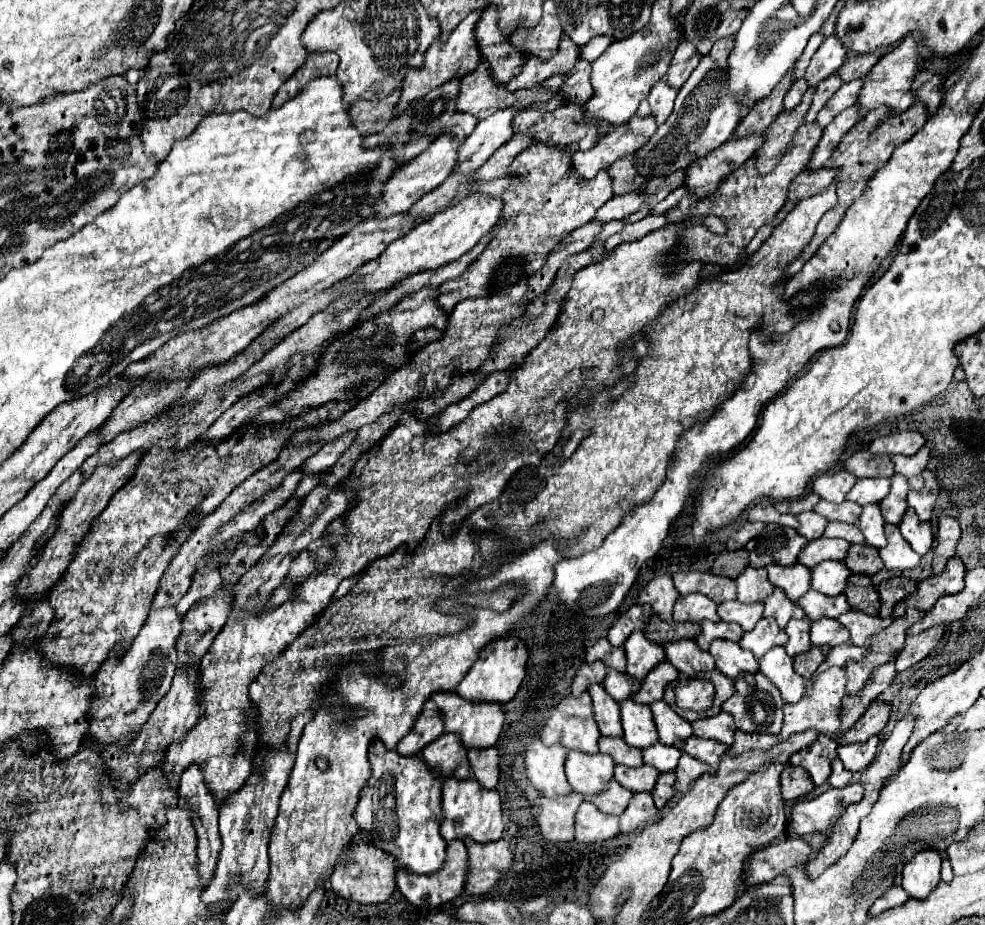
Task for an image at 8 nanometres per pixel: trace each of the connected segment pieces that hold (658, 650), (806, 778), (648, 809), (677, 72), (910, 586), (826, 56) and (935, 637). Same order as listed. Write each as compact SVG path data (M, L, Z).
M632 633L628 637L628 641L624 643L624 651L626 651L626 657L628 657L628 675L636 677L638 681L642 681L656 665L660 665L662 661L666 661L666 655L664 655L664 647L662 645L656 645L656 643L650 643L644 633Z
M788 765L784 771L782 771L782 795L786 801L794 801L794 799L800 799L808 793L814 791L814 783L810 779L810 775L802 769L802 767L794 767L794 765Z
M634 793L632 803L628 805L628 811L624 811L624 815L620 815L620 831L630 833L636 829L642 829L656 817L656 813L658 813L658 809L656 809L650 793Z
M682 41L672 57L670 69L666 73L666 83L672 89L680 89L698 63L700 63L700 55L696 53L696 47L692 47L692 43L688 41Z
M892 577L888 581L882 581L878 585L878 591L880 591L880 601L882 601L880 617L890 617L894 605L916 591L916 581L908 577Z
M834 35L828 37L820 45L820 49L814 53L814 57L804 73L808 87L816 87L822 79L830 77L832 71L836 71L844 63L844 57L846 57L846 49L842 47L842 43Z
M936 625L936 627L928 629L928 631L918 633L918 635L908 635L904 649L896 657L896 669L898 671L904 671L904 669L912 667L914 663L922 661L924 657L928 657L928 653L944 637L946 629L948 629L948 625Z

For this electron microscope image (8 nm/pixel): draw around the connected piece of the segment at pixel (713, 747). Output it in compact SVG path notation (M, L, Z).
M690 737L686 741L680 741L676 743L678 749L682 749L684 753L708 763L712 769L718 767L720 763L720 757L730 749L728 745L722 745L722 743L716 743L712 739L700 739L700 737Z

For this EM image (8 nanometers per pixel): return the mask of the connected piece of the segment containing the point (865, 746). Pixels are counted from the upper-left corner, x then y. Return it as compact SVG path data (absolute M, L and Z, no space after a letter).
M870 737L866 743L840 745L838 747L838 757L842 759L844 767L848 767L848 771L856 773L856 771L866 769L874 761L876 747L878 747L878 737Z

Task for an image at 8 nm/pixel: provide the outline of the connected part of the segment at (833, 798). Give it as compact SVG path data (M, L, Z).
M854 783L844 789L830 789L816 799L796 801L790 813L790 831L800 837L824 833L830 823L836 823L844 815L848 805L862 799L862 793L860 783Z

